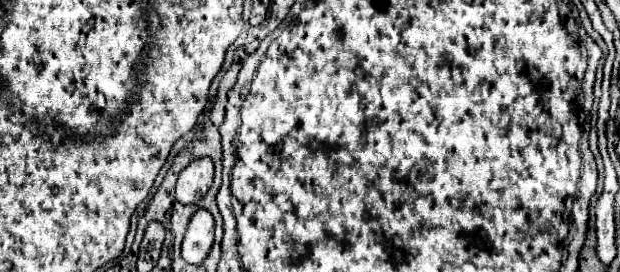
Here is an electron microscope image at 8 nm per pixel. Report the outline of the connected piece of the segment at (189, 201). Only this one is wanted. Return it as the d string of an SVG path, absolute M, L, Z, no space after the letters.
M201 157L189 163L179 173L175 197L183 205L197 205L211 185L213 185L213 161L209 157Z

